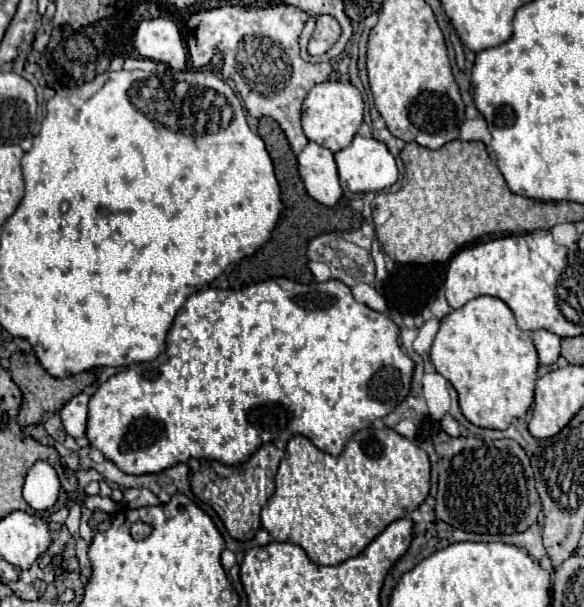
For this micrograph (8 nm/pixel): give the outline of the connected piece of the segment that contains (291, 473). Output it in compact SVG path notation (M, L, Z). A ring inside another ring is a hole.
M388 427L356 431L338 457L316 449L302 435L288 441L286 453L276 473L276 491L262 511L262 527L276 541L302 547L316 565L338 565L356 557L392 521L408 517L410 509L418 509L430 491L430 461L426 451Z

